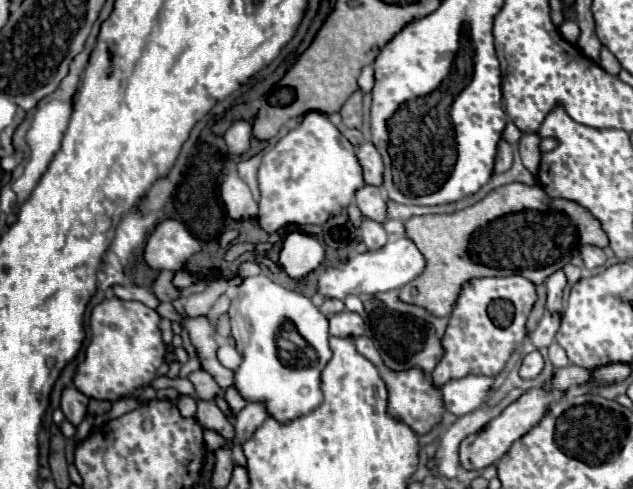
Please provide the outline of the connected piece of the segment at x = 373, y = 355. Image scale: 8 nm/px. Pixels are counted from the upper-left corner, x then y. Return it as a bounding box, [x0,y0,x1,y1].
[356,335,444,435]

